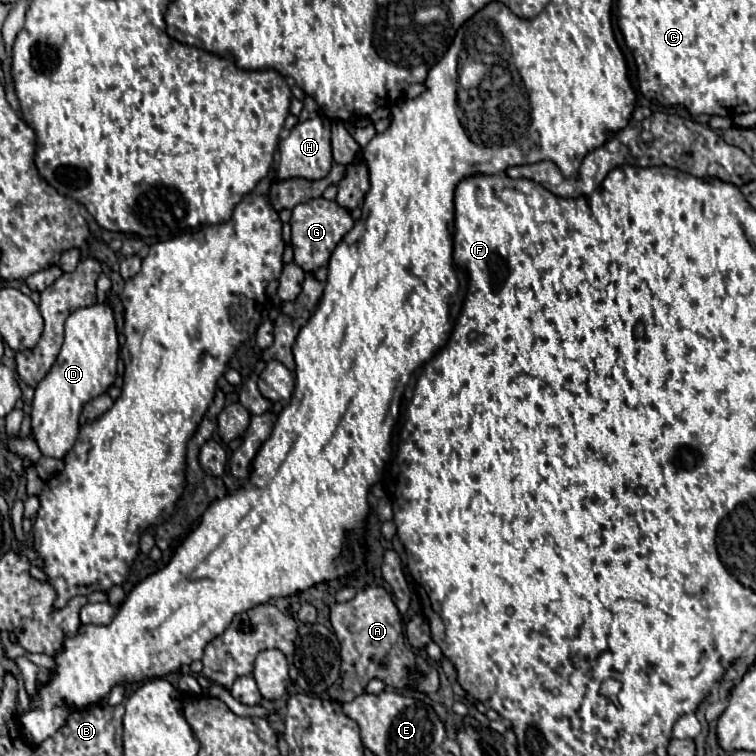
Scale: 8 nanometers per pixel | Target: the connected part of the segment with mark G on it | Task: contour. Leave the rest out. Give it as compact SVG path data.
M325 197L311 199L307 203L301 203L293 209L291 217L291 243L295 253L295 263L305 271L311 273L323 265L329 263L331 251L337 247L339 239L353 227L353 219L347 209L339 207L337 201L327 201Z

